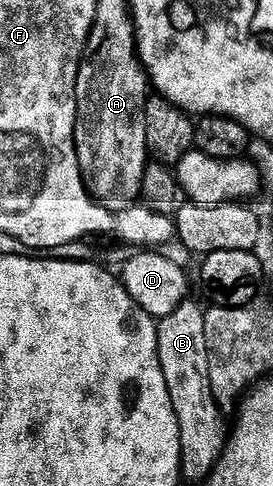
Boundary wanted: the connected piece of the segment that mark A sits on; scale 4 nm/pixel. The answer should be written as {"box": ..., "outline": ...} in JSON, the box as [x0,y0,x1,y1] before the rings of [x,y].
{"box":[73,17,151,196],"outline":[[[98,17],[78,71],[77,124],[73,134],[81,173],[98,196],[116,191],[136,196],[140,192],[141,183],[147,178],[145,159],[150,158],[145,128],[145,103],[150,94],[151,84],[137,53],[137,31],[132,18]]]}

